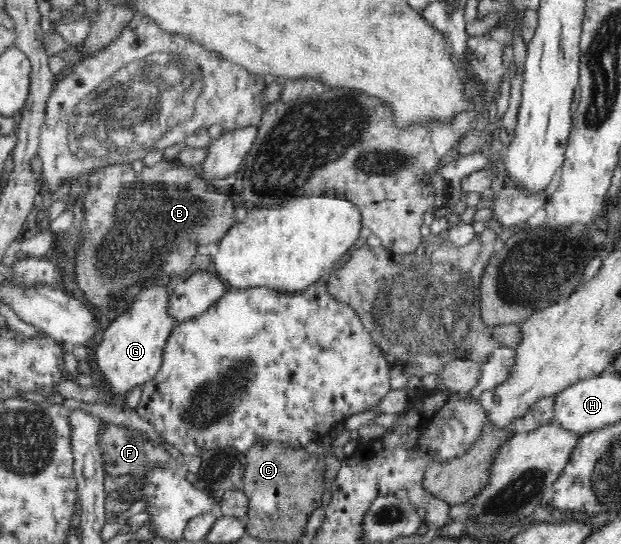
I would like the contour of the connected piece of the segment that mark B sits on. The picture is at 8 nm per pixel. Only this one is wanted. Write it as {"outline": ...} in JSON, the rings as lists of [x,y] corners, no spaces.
{"outline":[[[175,162],[152,164],[141,172],[135,172],[128,165],[113,165],[92,173],[83,185],[88,192],[79,198],[79,208],[84,207],[86,212],[79,217],[82,230],[78,234],[80,244],[76,246],[74,258],[76,283],[95,310],[104,314],[110,312],[114,304],[113,290],[116,288],[126,288],[132,282],[150,278],[156,282],[184,280],[197,247],[209,242],[218,244],[236,222],[235,207],[229,196],[226,198],[220,192],[212,192],[212,188],[198,178],[197,169],[181,167]]]}

